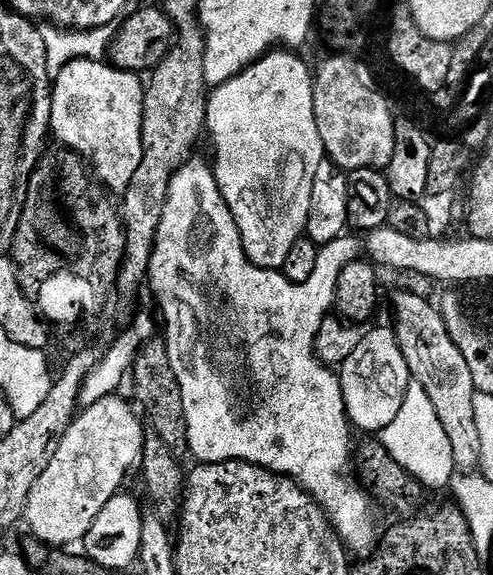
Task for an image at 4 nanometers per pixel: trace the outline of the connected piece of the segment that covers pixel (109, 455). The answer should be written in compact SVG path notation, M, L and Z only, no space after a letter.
M113 394L96 398L92 402L93 405L86 410L84 408L77 415L60 441L45 476L38 481L28 497L24 515L26 526L29 525L39 540L55 546L55 549L82 542L104 505L113 498L119 488L122 488L119 486L124 483L127 475L134 467L136 470L142 464L147 429L145 425L143 427L132 407L120 397L118 394Z

